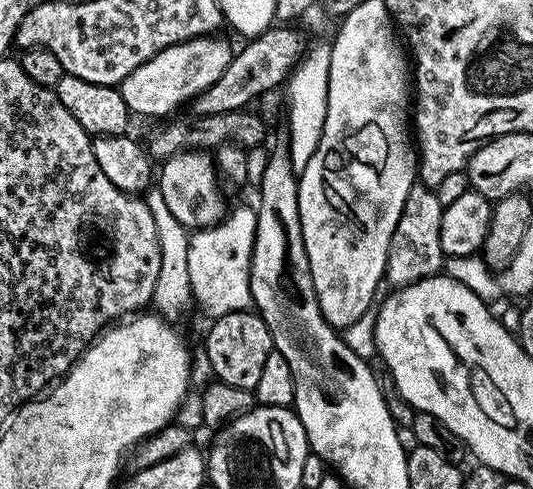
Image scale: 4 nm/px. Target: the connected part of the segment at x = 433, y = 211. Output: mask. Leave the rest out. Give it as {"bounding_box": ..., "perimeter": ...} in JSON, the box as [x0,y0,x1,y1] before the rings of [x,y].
{"bounding_box":[385,182,445,288],"perimeter":[[[415,182],[409,189],[409,197],[405,197],[405,209],[389,241],[385,279],[388,284],[392,283],[390,285],[392,288],[407,287],[430,275],[438,275],[444,270],[445,256],[441,249],[442,216],[443,206],[434,190],[424,183]]]}

